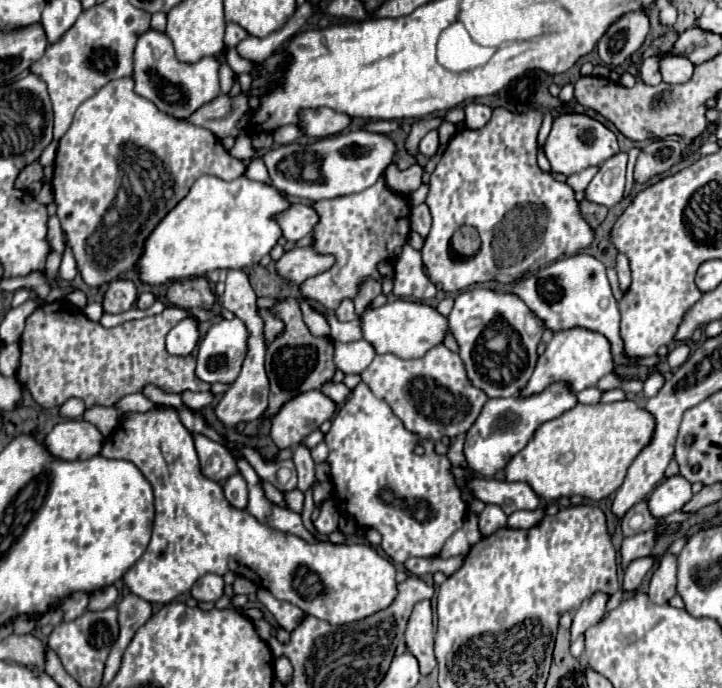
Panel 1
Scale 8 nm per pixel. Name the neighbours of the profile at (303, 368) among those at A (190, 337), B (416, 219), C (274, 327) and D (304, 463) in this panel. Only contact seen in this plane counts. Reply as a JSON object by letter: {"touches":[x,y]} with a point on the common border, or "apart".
{"A":"apart","B":"apart","C":{"touches":[281,323]},"D":"apart"}

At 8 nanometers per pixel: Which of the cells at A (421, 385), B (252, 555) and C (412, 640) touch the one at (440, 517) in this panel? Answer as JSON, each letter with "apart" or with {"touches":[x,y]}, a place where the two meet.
{"A":{"touches":[394,413]},"B":{"touches":[387,556]},"C":"apart"}

